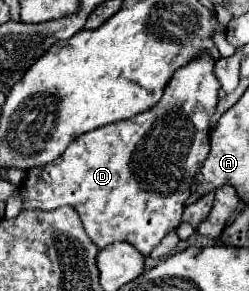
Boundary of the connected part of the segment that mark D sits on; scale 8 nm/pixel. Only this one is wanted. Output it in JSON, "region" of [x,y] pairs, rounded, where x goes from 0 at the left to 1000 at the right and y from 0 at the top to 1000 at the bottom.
{"region":[[[795,192],[763,220],[715,234],[667,296],[651,344],[602,371],[602,385],[562,385],[538,412],[482,412],[474,426],[345,454],[265,509],[257,536],[233,536],[217,557],[137,577],[129,591],[112,584],[112,605],[80,639],[104,715],[225,722],[257,701],[289,708],[321,735],[345,804],[398,856],[458,825],[506,825],[578,880],[602,880],[643,825],[731,756],[739,694],[755,687],[787,598],[835,536],[835,426],[867,385],[876,309],[884,289],[859,261],[859,206]]]}

